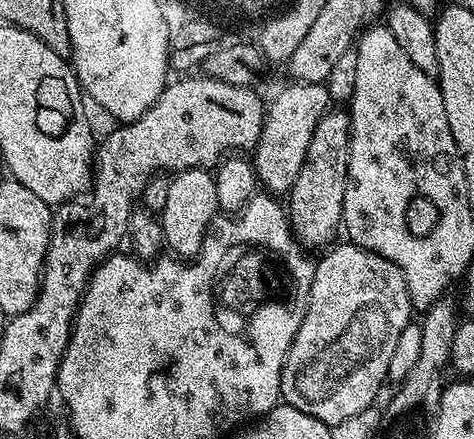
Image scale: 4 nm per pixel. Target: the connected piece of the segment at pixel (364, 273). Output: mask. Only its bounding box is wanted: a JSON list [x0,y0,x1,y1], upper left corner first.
[281,244,413,409]

